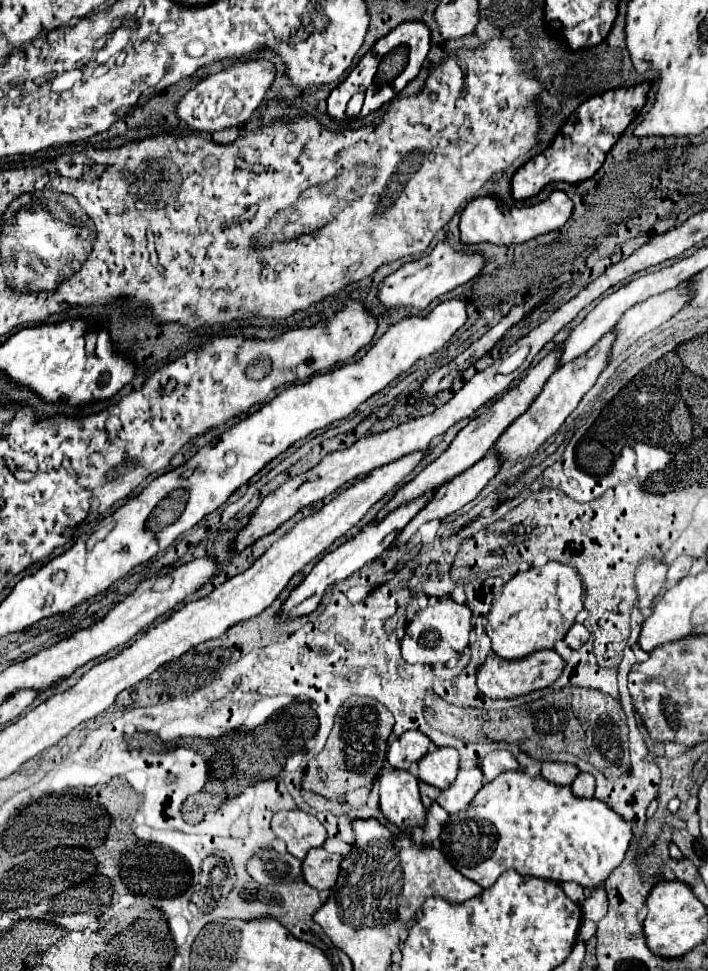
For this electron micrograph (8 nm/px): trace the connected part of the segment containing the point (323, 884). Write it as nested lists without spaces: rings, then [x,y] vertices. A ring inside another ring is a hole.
[[[314,848],[302,860],[302,878],[316,890],[328,890],[334,886],[340,870],[342,856],[330,854],[324,848]]]

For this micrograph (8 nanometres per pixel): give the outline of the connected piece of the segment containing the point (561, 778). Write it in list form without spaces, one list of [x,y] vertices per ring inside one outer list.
[[[542,762],[542,776],[548,782],[556,782],[558,786],[562,784],[572,784],[572,780],[576,778],[580,770],[574,764],[566,764],[566,762]]]

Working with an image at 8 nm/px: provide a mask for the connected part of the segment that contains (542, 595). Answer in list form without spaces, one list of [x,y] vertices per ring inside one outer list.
[[[548,562],[540,568],[532,566],[526,572],[514,574],[504,586],[502,594],[494,598],[486,634],[492,640],[492,650],[506,660],[528,656],[542,648],[554,648],[574,624],[576,614],[584,608],[582,580],[576,568],[560,562]]]

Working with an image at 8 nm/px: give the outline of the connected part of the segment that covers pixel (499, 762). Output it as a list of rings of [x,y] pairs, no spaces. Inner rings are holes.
[[[494,750],[494,752],[490,752],[490,754],[486,754],[486,756],[482,758],[480,768],[482,768],[486,780],[490,782],[490,780],[494,780],[498,774],[502,774],[502,772],[506,772],[506,770],[514,770],[514,768],[518,770],[520,766],[518,766],[516,758],[512,756],[512,752],[508,752],[508,750]]]

